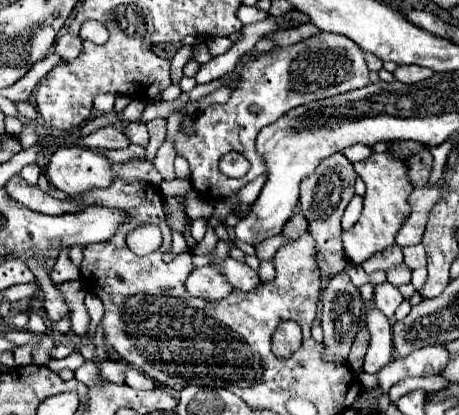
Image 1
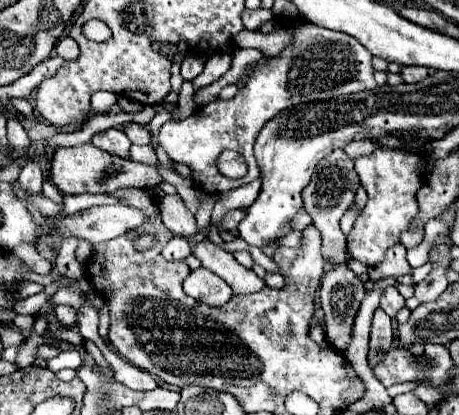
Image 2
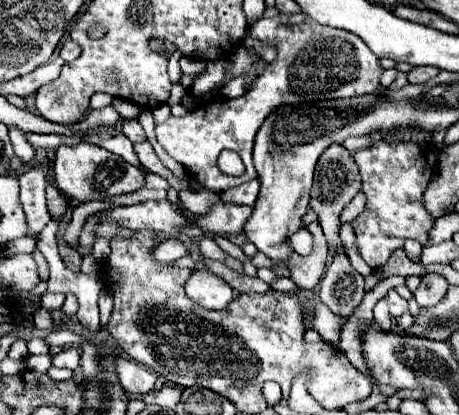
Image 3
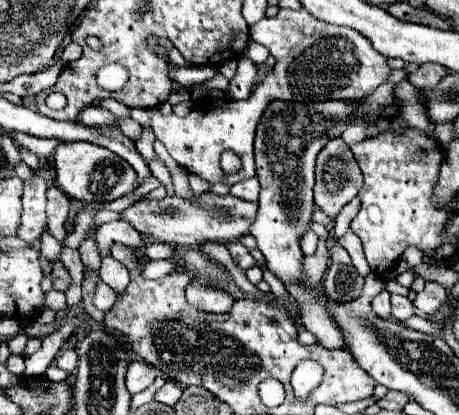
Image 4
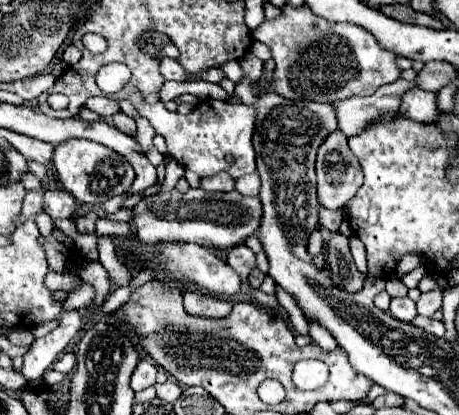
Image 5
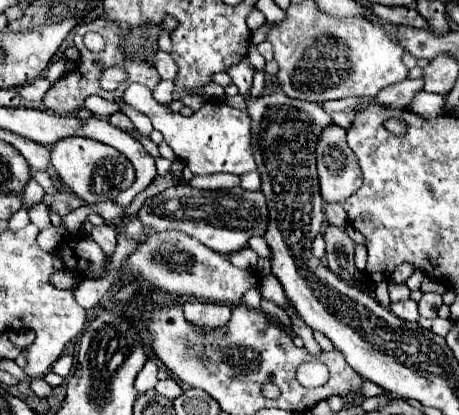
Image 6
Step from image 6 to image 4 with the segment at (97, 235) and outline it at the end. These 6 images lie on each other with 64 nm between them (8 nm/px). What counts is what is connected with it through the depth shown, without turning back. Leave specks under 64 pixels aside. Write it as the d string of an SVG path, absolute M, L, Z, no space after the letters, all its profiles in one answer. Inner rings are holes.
M106 256L102 258L102 266L100 266L100 278L104 284L108 284L112 290L116 290L118 294L126 290L128 282L130 282L130 276L128 276L128 270L118 264L112 256Z

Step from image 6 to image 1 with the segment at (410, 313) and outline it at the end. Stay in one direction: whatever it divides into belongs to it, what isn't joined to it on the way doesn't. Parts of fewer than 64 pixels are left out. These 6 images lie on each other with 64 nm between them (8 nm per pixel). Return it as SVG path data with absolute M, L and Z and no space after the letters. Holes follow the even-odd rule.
M382 282L382 284L374 286L374 302L376 302L376 308L380 312L384 312L388 318L394 316L396 308L400 306L402 300L404 298L402 298L402 294L400 294L400 290L396 286L392 286L388 282Z

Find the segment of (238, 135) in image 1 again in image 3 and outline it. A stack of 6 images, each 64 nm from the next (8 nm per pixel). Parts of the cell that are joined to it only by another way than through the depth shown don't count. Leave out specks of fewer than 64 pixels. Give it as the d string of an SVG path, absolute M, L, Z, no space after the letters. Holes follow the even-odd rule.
M302 12L278 14L274 18L264 18L260 24L264 24L264 28L276 26L274 30L280 30L276 32L278 58L272 64L268 64L266 70L248 86L246 96L234 100L220 98L208 104L200 104L198 108L190 110L186 116L182 118L170 116L166 122L156 126L156 138L162 144L162 148L176 162L180 162L196 182L200 182L206 190L212 192L224 192L228 188L234 188L238 184L256 178L256 168L252 164L254 136L262 120L266 120L274 108L286 104L310 102L310 100L372 94L380 86L378 80L382 74L382 66L378 64L378 58L352 32L320 26ZM226 148L242 156L246 174L234 178L218 170L216 164L218 154Z

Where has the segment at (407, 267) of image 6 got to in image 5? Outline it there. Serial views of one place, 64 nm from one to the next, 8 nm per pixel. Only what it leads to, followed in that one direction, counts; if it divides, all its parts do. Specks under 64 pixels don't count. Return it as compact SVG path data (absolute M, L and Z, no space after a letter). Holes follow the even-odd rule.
M404 256L402 260L400 260L400 264L398 264L398 270L396 270L396 276L400 278L400 276L404 276L404 274L408 274L408 272L412 272L414 268L418 268L422 264L422 260L418 258L418 256Z

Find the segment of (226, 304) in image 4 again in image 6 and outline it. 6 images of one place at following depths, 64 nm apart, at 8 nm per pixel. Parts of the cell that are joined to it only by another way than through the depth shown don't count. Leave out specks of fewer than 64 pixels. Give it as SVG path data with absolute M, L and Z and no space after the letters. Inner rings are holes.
M186 298L184 300L184 316L188 322L200 328L218 328L230 320L230 306L222 304L208 304L200 300Z

